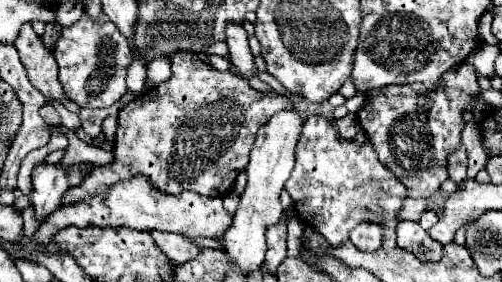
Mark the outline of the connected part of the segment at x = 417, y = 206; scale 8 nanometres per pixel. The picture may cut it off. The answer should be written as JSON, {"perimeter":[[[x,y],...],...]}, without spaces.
{"perimeter":[[[407,198],[401,212],[399,212],[399,218],[401,220],[419,220],[421,214],[427,210],[427,200],[423,198]]]}

